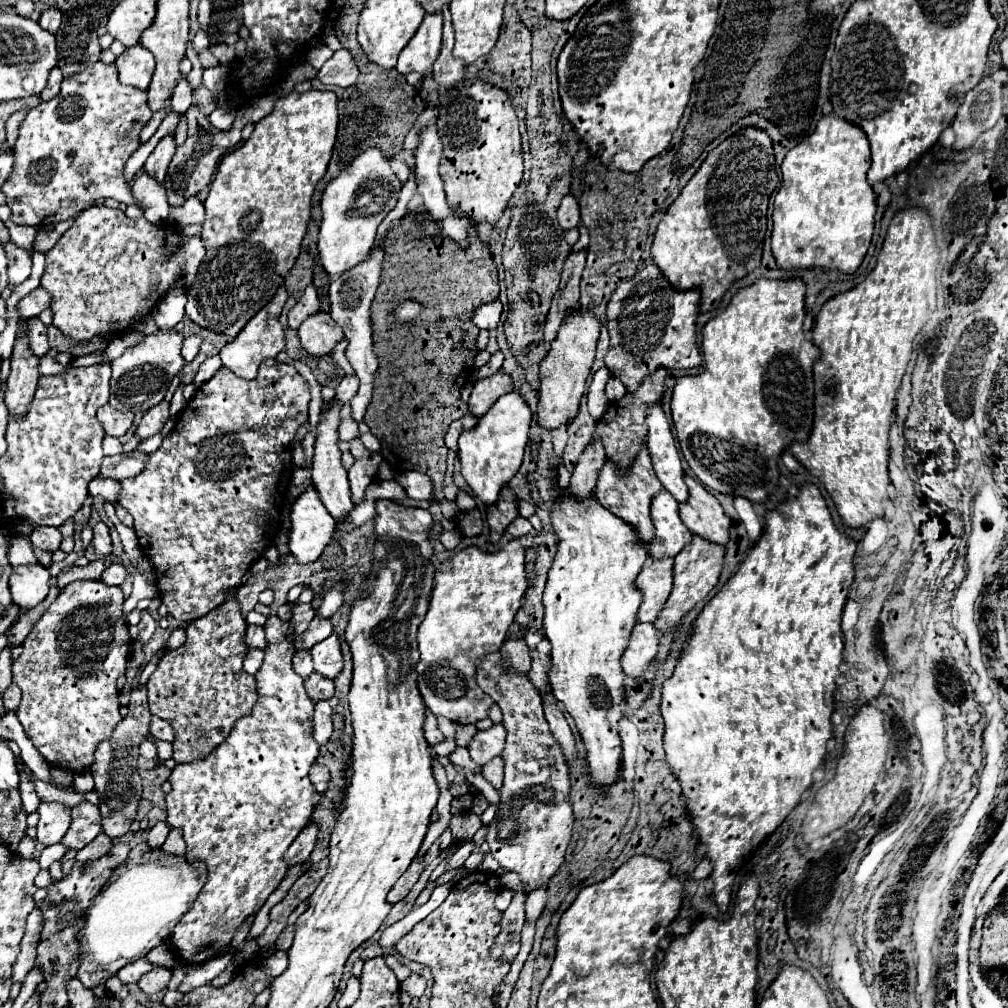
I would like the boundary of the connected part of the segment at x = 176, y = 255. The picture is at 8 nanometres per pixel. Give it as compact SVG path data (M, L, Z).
M95 204L79 214L75 224L59 238L59 242L47 252L45 274L41 286L51 294L53 326L61 330L63 336L89 342L93 336L107 334L119 336L131 324L147 316L157 300L169 292L175 284L183 284L185 290L195 282L199 264L203 262L205 246L199 236L183 236L175 224L155 226L145 218L129 220L119 208L111 210Z

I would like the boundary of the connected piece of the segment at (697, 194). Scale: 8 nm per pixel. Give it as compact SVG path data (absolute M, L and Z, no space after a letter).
M747 126L737 134L725 138L717 148L709 152L701 168L685 184L685 188L675 198L675 202L663 214L651 246L653 262L661 268L661 272L667 276L667 280L673 284L675 290L699 288L703 312L717 308L729 284L761 264L763 238L767 230L767 218L765 218L767 202L773 190L777 188L777 182L779 176L775 170L773 142L767 130L757 126Z

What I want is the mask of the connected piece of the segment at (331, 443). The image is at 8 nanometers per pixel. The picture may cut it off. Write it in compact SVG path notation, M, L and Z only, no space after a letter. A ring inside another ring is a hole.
M335 404L319 422L317 426L317 442L315 442L315 456L313 456L313 484L321 496L323 506L327 508L327 512L337 520L343 522L349 512L353 510L353 500L351 500L351 492L349 492L349 480L347 480L347 470L341 464L341 452L337 448L337 428L339 428L339 408L341 404Z

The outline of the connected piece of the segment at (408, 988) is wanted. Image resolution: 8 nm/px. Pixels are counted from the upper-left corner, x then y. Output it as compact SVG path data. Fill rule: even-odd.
M411 974L407 980L401 982L401 990L405 990L409 996L423 996L425 980L419 974Z

